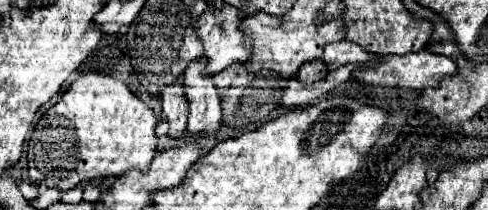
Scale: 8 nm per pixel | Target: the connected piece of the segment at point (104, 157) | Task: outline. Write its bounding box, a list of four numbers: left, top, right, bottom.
[27,72,157,188]

